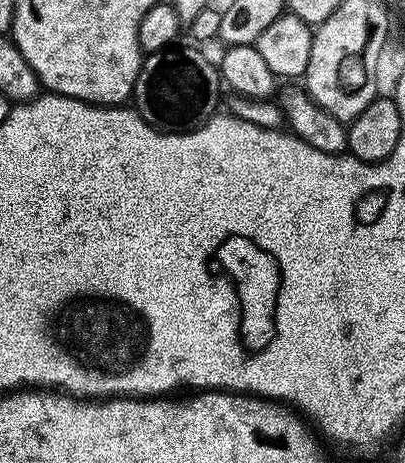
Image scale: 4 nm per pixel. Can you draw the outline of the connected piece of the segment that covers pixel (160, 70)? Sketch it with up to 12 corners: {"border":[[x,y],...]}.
{"border":[[199,50],[146,55],[134,109],[188,134],[216,117],[221,75]]}

